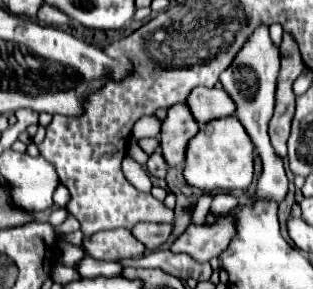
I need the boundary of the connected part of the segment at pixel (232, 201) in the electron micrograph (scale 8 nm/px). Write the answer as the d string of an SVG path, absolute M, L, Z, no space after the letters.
M219 194L219 196L213 198L211 208L209 208L209 214L213 214L213 216L223 216L223 214L231 212L235 206L237 206L237 198L235 198L235 196Z

